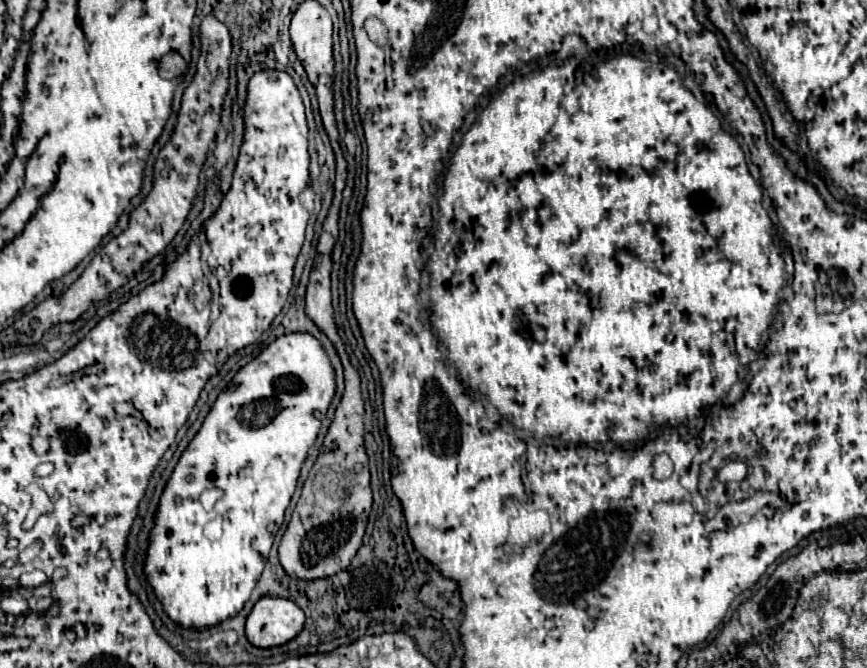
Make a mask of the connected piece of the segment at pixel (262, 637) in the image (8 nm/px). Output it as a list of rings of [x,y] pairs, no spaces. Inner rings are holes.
[[[264,595],[246,619],[246,637],[256,647],[282,645],[302,631],[304,619],[304,611],[294,601]]]

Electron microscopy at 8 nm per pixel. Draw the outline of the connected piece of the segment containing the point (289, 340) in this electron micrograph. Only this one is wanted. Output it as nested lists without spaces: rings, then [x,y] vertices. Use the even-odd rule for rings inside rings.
[[[288,333],[278,337],[254,361],[242,367],[228,389],[220,393],[200,431],[182,453],[160,497],[156,525],[150,537],[144,571],[170,619],[184,627],[204,629],[234,617],[250,599],[264,569],[264,559],[270,553],[274,533],[284,523],[284,511],[296,491],[308,449],[318,437],[322,417],[326,415],[334,393],[334,367],[322,343],[310,333]],[[214,487],[224,489],[224,495],[216,501],[210,513],[204,513],[198,495],[204,489]],[[176,497],[180,497],[182,503],[176,503]],[[218,515],[222,515],[224,533],[218,541],[212,541],[204,535],[204,525]]]

